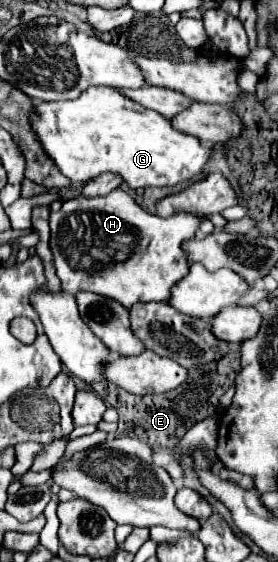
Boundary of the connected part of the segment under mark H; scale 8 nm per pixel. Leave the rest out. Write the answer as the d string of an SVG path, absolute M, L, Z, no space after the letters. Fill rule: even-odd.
M114 189L106 197L90 199L78 195L74 199L68 199L58 213L50 215L50 247L54 253L54 265L62 281L62 289L72 295L78 291L106 295L108 299L122 303L126 309L130 309L134 303L168 301L174 283L178 283L178 279L188 273L188 261L182 251L182 241L192 239L198 225L200 217L190 213L176 213L168 219L152 215L122 189Z

